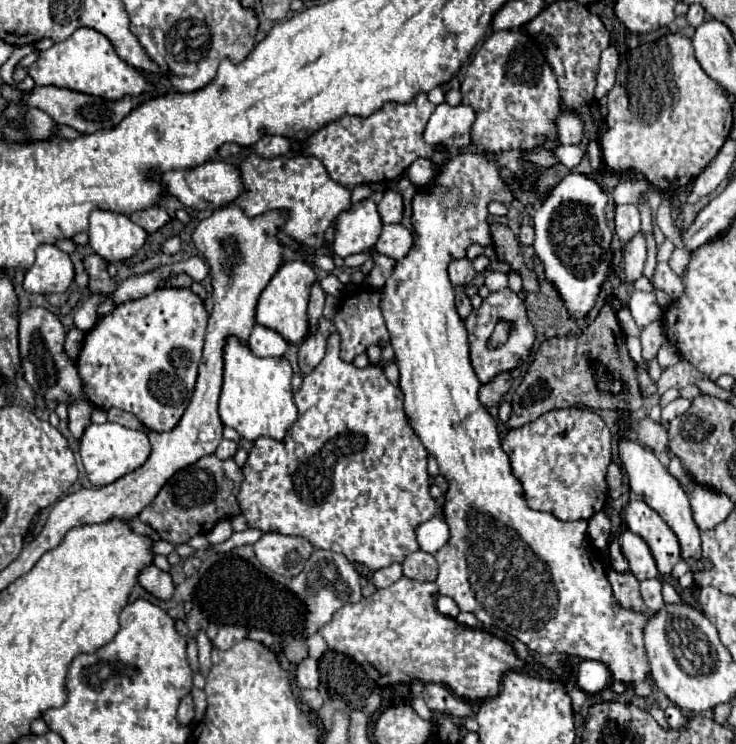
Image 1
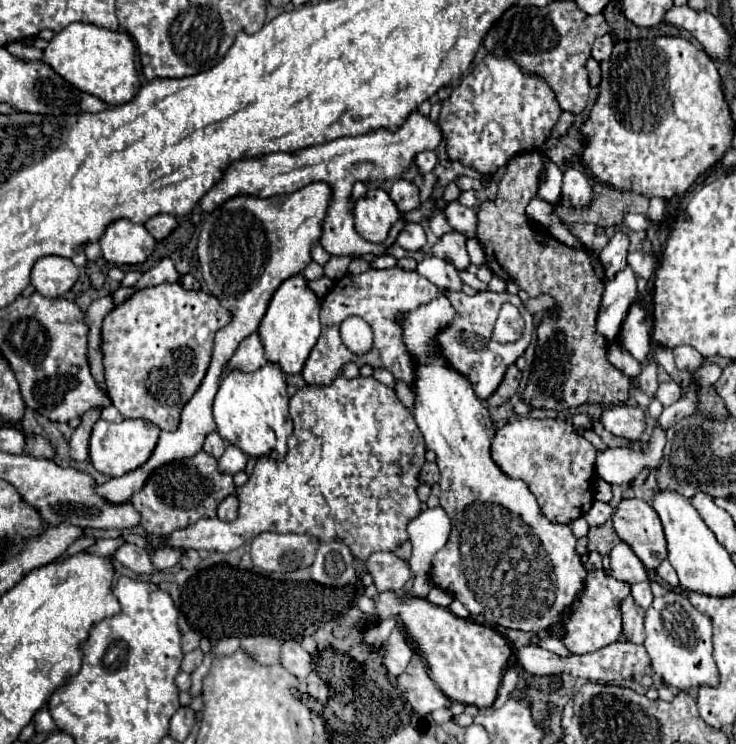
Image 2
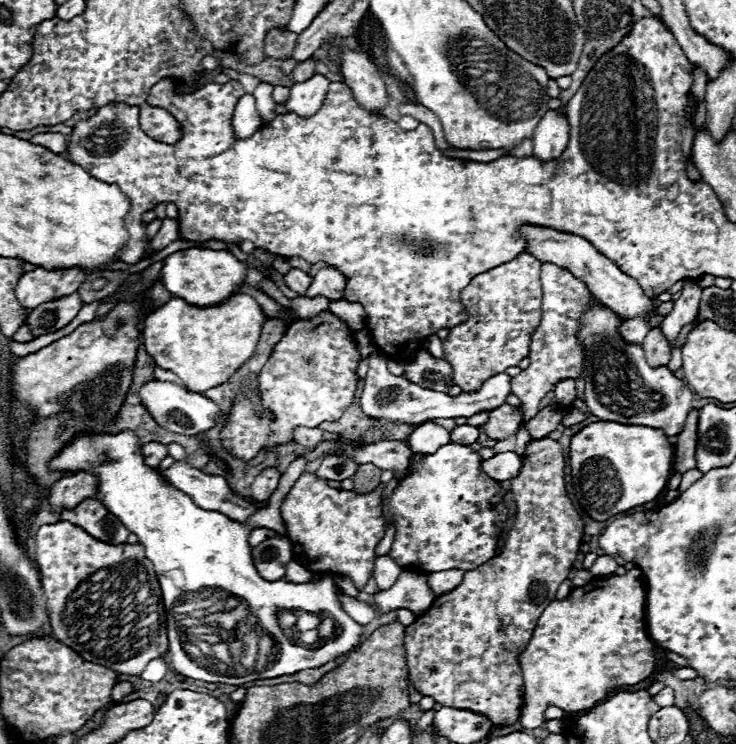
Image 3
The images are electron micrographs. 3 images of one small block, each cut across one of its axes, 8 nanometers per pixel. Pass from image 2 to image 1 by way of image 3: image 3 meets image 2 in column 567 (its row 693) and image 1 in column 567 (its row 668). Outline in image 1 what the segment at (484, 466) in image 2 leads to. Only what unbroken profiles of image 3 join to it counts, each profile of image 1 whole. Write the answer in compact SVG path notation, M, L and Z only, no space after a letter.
M462 152L448 158L430 188L418 190L414 196L414 246L408 256L396 264L382 294L382 314L400 368L406 416L428 454L438 460L440 474L448 478L446 520L450 526L450 540L434 554L438 562L436 584L440 594L454 598L462 612L472 612L484 626L494 624L504 632L510 628L512 636L538 654L564 652L604 662L616 680L632 684L640 696L650 696L652 688L646 682L650 666L642 640L648 614L626 610L614 600L602 562L592 554L586 536L586 520L562 522L548 512L528 508L522 484L512 474L510 458L500 448L496 422L478 400L480 380L470 364L468 334L454 306L454 286L448 280L448 264L454 258L464 258L470 244L490 246L488 202L492 200L510 206L514 194L500 178L500 168L490 158L478 152Z

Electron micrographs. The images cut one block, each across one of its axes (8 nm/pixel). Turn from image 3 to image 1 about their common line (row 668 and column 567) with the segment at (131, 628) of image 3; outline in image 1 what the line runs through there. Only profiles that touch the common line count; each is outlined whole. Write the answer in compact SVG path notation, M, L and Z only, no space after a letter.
M564 110L558 120L558 140L560 144L580 144L584 140L584 124L576 112Z

